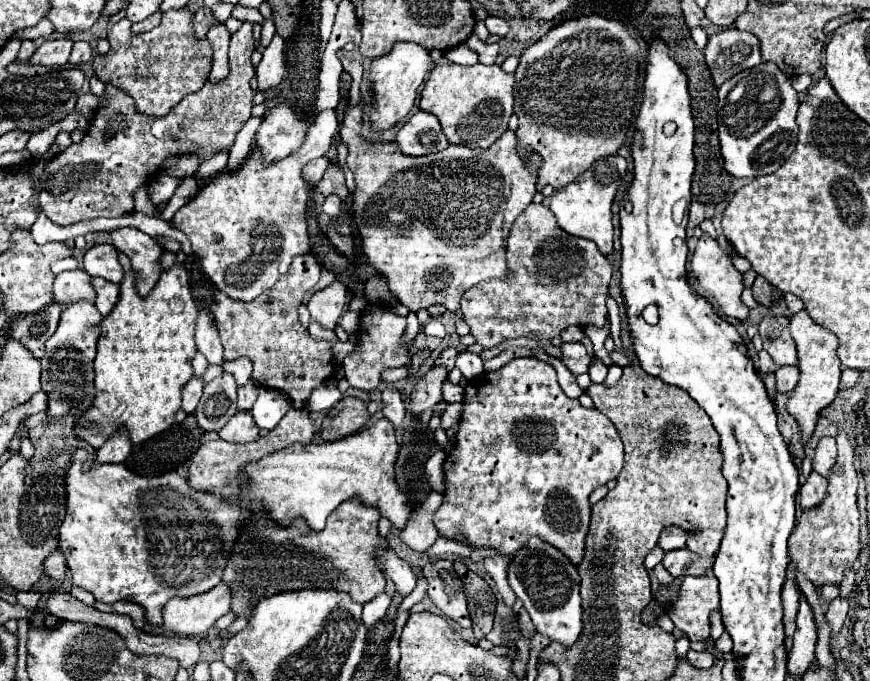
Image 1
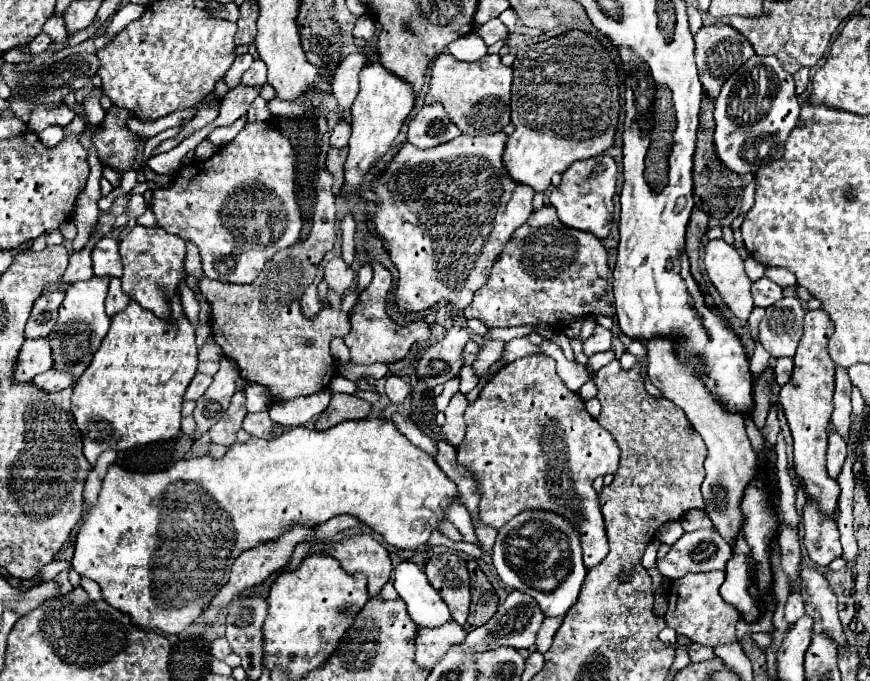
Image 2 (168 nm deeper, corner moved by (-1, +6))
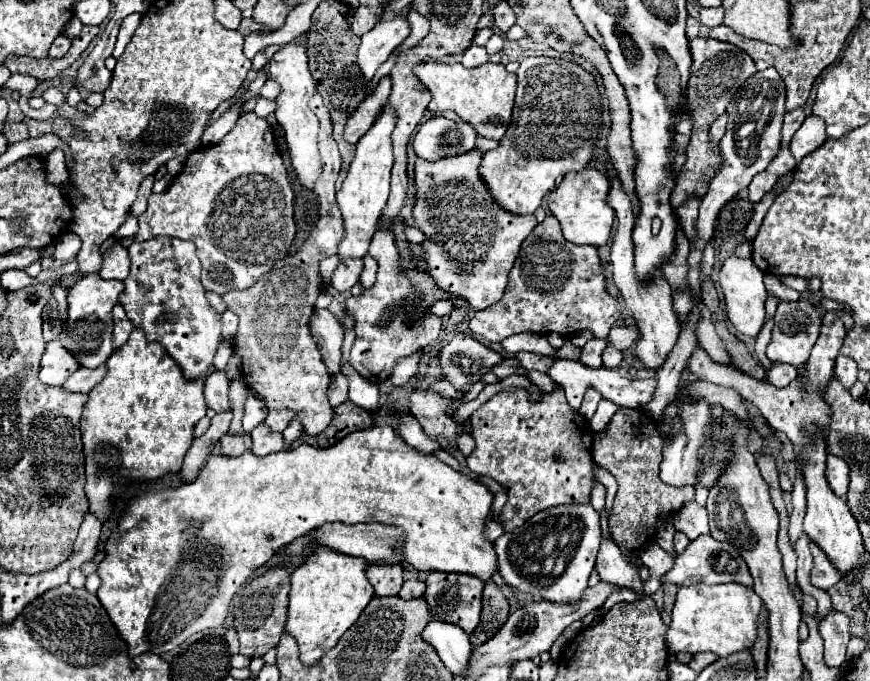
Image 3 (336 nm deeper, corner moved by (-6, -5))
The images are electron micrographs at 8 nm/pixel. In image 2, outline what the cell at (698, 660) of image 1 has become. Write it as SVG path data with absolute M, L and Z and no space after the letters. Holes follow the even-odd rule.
M690 644L688 652L690 652L690 660L692 662L706 662L706 660L712 660L714 658L712 648L702 646L702 644Z

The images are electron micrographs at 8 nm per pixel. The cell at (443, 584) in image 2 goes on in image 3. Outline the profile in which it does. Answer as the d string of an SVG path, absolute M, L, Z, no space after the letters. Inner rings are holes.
M433 571L433 573L429 573L425 585L427 585L425 599L429 603L429 611L431 611L433 619L459 625L467 635L471 635L473 629L479 623L481 599L483 599L485 583L481 579L473 579L473 575L457 575L457 573Z

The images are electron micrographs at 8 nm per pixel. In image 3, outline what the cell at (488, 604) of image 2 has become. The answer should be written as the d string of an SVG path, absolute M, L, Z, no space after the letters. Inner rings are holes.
M489 581L483 591L483 611L477 629L471 633L471 643L477 647L479 643L489 641L507 621L509 617L509 601L501 593L501 589Z

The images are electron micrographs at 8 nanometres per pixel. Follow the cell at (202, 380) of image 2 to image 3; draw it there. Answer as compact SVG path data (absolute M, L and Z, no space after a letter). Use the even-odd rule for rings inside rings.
M215 371L205 381L205 401L207 401L207 407L213 409L215 413L231 409L229 383L231 383L231 379L227 379L225 373L221 373L221 371Z

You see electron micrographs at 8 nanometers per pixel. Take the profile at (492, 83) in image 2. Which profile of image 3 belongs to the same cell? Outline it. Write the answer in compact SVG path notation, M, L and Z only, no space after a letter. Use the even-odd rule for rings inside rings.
M423 61L413 67L413 75L431 91L429 111L453 111L463 121L485 137L499 141L509 125L511 109L515 101L517 77L505 69L503 63L485 63L475 69L467 69L461 63L447 65L439 61Z

